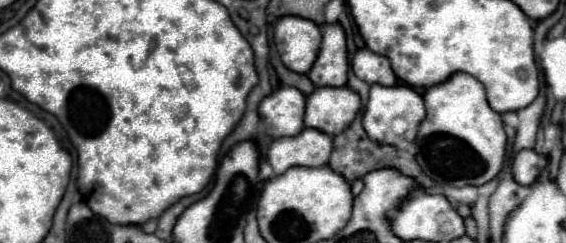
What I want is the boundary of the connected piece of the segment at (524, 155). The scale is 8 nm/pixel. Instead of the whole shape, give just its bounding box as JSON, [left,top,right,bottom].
[512,149,540,185]

